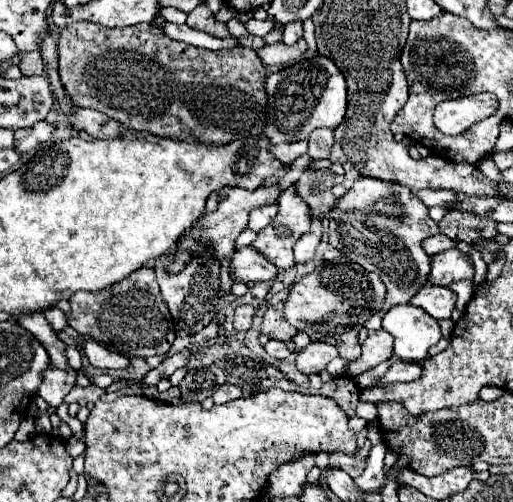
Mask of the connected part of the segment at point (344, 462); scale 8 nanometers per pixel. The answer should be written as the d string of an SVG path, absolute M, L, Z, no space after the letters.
M367 440L365 446L359 448L355 454L329 454L329 464L345 470L351 478L357 478L365 470L365 462L369 458L369 450L371 450L371 442Z

